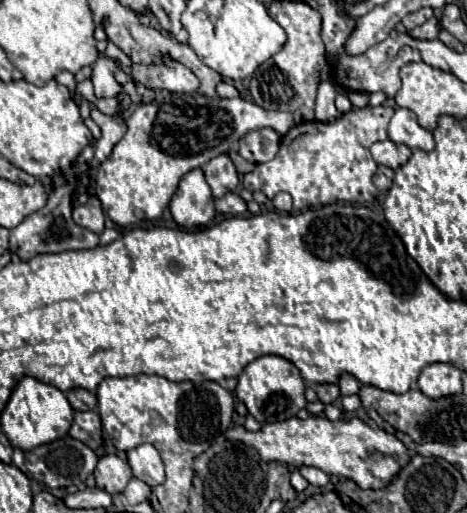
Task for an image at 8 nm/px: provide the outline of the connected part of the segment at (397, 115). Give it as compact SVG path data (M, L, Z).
M395 109L389 121L389 139L395 143L403 143L409 149L431 151L435 147L433 135L417 123L417 117L409 109Z

